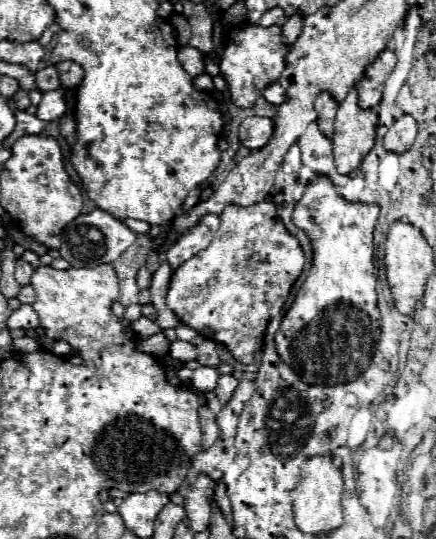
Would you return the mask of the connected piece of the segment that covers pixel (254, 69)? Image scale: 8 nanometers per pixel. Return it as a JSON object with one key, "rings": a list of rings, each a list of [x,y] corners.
{"rings":[[[246,22],[240,28],[235,29],[235,32],[232,28],[228,35],[224,56],[220,60],[220,70],[228,82],[228,88],[230,88],[230,94],[232,94],[232,100],[236,102],[236,106],[248,108],[262,94],[264,86],[268,86],[270,82],[280,78],[280,74],[284,70],[284,56],[290,50],[290,46],[282,44],[282,28],[280,26],[262,28],[258,24]]]}

